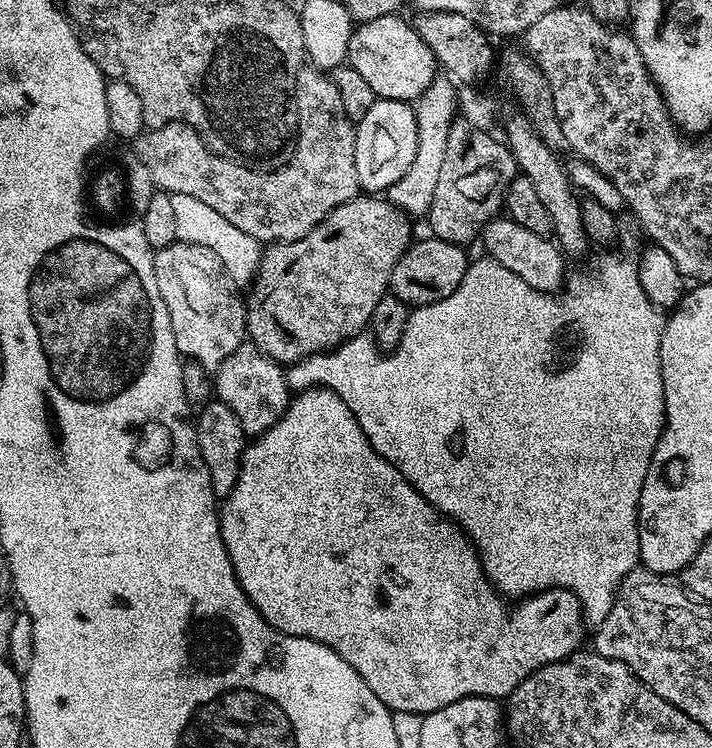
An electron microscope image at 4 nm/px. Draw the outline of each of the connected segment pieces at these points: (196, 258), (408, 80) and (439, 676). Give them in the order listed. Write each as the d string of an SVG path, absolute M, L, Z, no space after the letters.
M177 242L165 248L155 249L154 278L158 278L158 294L162 294L162 302L166 302L166 310L170 314L170 326L174 330L174 342L181 357L198 362L204 368L219 368L238 346L246 340L246 304L236 297L233 281L229 280L225 265L210 250L197 244Z
M393 14L363 21L348 43L347 63L366 80L370 90L385 100L415 101L430 86L438 65L431 50L420 40L415 27Z
M323 386L314 388L305 388L297 391L295 395L289 399L288 410L280 419L272 423L266 431L259 433L255 437L256 440L247 445L244 450L244 457L240 459L240 473L234 482L234 486L230 490L230 494L223 497L222 503L218 508L220 518L220 533L222 534L222 542L228 551L230 562L234 566L234 574L238 578L238 582L242 586L242 590L246 594L246 598L250 598L250 602L262 614L262 618L266 618L266 622L270 622L270 626L274 626L279 632L285 632L291 636L301 636L302 638L310 638L319 644L330 646L330 650L337 652L342 658L346 658L346 662L350 662L350 666L354 666L354 670L358 670L358 674L366 682L366 686L370 686L370 690L374 690L374 694L378 694L378 698L386 707L392 709L393 712L414 712L417 714L427 714L438 710L442 706L450 706L450 702L458 702L467 696L491 696L493 698L506 698L516 687L523 682L531 672L537 672L542 666L553 664L559 660L564 660L567 656L572 655L581 647L580 639L584 636L585 621L582 619L582 609L580 607L580 599L568 588L548 588L544 592L537 592L531 596L523 597L519 601L520 604L516 608L516 613L511 616L505 597L492 587L492 581L482 574L480 567L480 558L476 555L475 548L472 547L471 540L448 519L447 516L441 516L430 502L426 502L426 498L422 498L422 494L418 494L418 490L408 479L398 471L398 469L386 458L382 458L379 452L375 452L370 446L370 442L366 438L366 434L358 426L358 422L352 416L352 411L346 406L346 402L342 402L342 398L338 398L338 394L334 394L330 389Z

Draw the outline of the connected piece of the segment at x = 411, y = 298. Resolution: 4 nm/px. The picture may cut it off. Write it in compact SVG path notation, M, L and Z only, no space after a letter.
M435 238L427 239L417 239L409 244L392 271L391 295L398 297L412 310L433 304L450 295L460 284L470 263L470 256L464 253L467 251L461 245Z

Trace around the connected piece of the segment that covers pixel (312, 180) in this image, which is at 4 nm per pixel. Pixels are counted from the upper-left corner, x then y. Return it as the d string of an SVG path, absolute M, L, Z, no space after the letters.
M311 66L301 68L296 76L296 100L302 102L296 113L294 147L288 163L281 168L257 170L238 160L228 160L206 146L203 138L189 124L169 122L161 128L145 131L134 141L135 159L140 160L150 170L157 189L169 194L190 194L198 202L218 210L226 222L234 222L242 234L261 242L291 242L308 236L327 218L329 213L347 200L352 200L361 191L354 170L354 142L356 124L343 109L342 94L331 75Z

